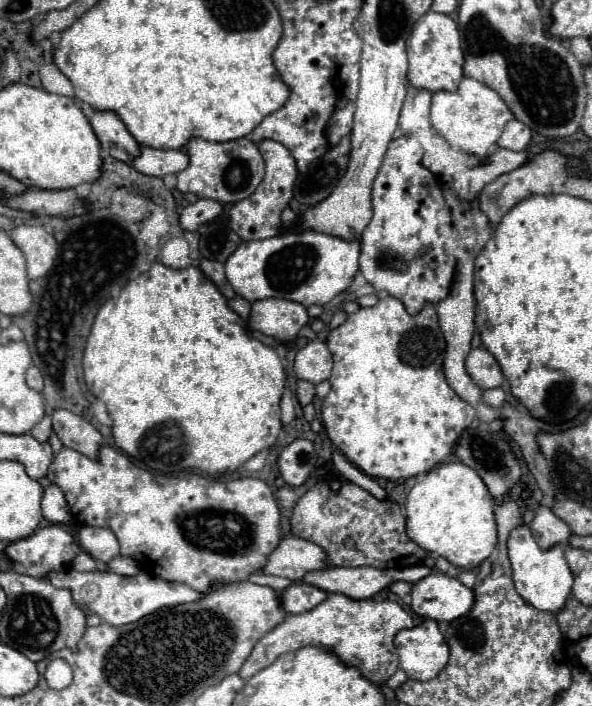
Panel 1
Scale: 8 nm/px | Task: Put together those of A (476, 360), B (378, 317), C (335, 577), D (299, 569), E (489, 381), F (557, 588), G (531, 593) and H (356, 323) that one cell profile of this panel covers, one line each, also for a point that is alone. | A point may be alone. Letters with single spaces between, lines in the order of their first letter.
A E
B H
C
D
F G

